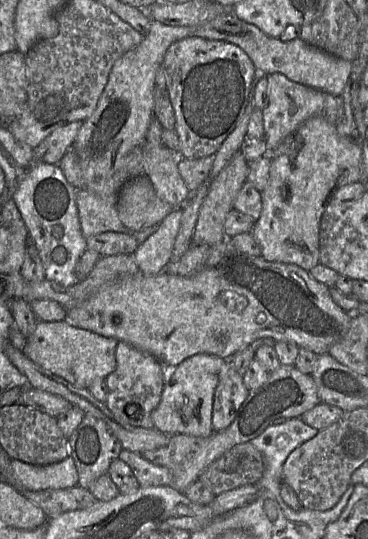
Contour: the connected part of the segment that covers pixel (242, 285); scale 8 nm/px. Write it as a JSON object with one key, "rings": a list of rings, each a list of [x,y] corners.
{"rings":[[[227,238],[223,243],[210,247],[209,256],[206,259],[206,266],[198,273],[192,276],[180,276],[164,270],[153,276],[138,273],[133,276],[121,278],[116,282],[101,287],[77,307],[68,310],[65,321],[75,327],[89,330],[103,337],[124,341],[153,356],[166,368],[175,368],[195,355],[214,355],[224,360],[231,360],[261,338],[270,338],[276,343],[292,342],[299,348],[305,348],[318,355],[323,355],[328,353],[330,348],[347,333],[350,328],[351,315],[333,301],[329,287],[315,280],[311,276],[310,271],[295,264],[270,262],[262,256],[251,256],[241,253],[229,244],[229,238]]]}

